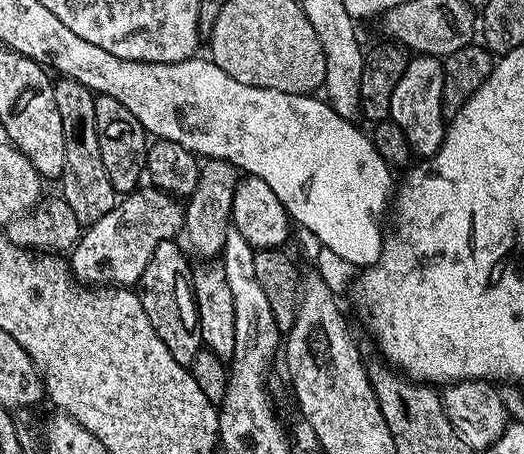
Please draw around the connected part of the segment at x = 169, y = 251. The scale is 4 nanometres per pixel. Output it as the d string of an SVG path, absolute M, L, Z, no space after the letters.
M162 240L148 260L145 271L138 282L138 294L154 333L162 337L162 345L170 349L170 357L178 365L191 368L194 357L202 349L202 340L198 334L198 316L196 300L192 298L192 284L189 279L190 263L184 260L184 251L179 242Z

